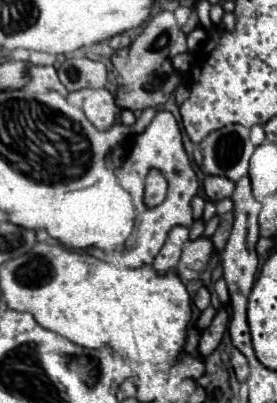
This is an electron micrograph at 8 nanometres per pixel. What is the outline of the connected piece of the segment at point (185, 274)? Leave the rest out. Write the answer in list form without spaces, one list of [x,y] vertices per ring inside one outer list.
[[[200,236],[200,238],[196,238],[196,240],[188,240],[188,242],[186,242],[186,248],[182,250],[180,262],[178,262],[178,266],[176,266],[178,276],[180,276],[184,282],[196,280],[196,278],[206,270],[212,254],[214,254],[212,238]]]

